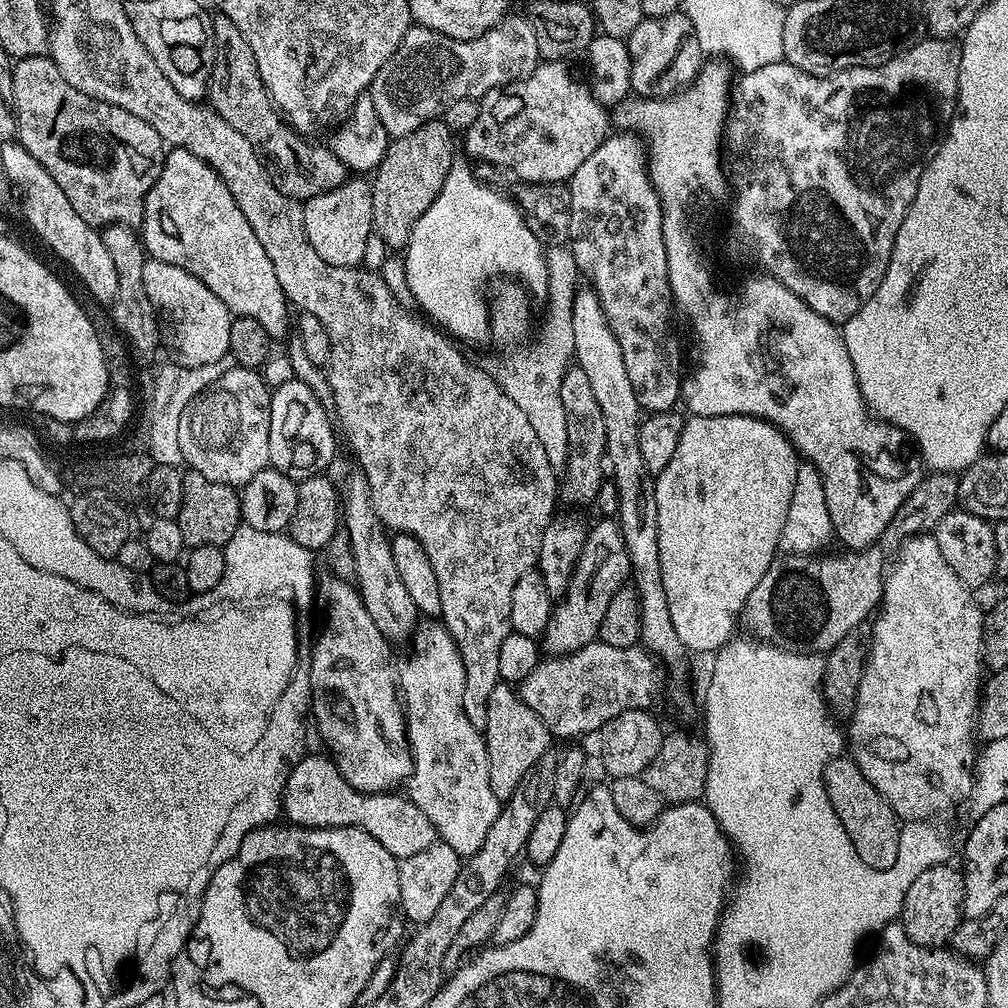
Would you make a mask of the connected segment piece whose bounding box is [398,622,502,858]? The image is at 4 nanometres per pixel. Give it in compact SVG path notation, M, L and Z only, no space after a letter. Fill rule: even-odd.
M440 622L428 624L415 633L417 652L412 652L398 664L398 691L404 706L404 715L408 722L408 743L412 746L414 767L406 781L406 796L425 812L436 827L439 839L449 844L461 858L473 856L486 842L494 818L498 818L502 801L490 790L490 766L481 729L466 718L462 706L462 694L466 691L466 670L458 654L452 635Z

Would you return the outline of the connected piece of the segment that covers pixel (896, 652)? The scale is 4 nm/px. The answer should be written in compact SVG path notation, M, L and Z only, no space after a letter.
M935 535L911 536L896 553L887 569L884 578L884 596L880 600L880 607L870 624L868 661L864 664L856 705L846 724L846 748L850 753L850 759L858 766L858 770L862 770L862 774L866 774L870 786L874 786L874 790L878 790L878 794L882 794L882 798L892 807L897 817L904 822L931 821L936 818L932 816L940 816L943 812L950 811L959 800L967 801L972 790L978 755L978 740L974 733L976 710L980 706L982 691L980 668L982 669L982 653L984 651L984 612L976 605L976 600L972 596L975 596L973 589L967 588L958 578L958 574L954 574L954 570L950 570L946 558L942 558L942 550L938 550Z

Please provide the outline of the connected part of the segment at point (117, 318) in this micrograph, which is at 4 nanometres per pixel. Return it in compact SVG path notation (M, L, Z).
M110 224L100 232L100 237L102 242L106 242L106 250L110 250L110 258L114 258L114 270L118 270L118 294L110 302L115 329L133 353L136 351L140 356L148 356L160 344L162 325L142 280L142 268L150 257L144 251L141 233L127 224Z

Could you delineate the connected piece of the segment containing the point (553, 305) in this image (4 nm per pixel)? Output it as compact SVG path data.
M552 246L546 252L548 258L548 294L546 303L548 309L544 312L544 321L540 324L540 329L536 332L536 337L529 344L524 344L528 340L528 300L529 295L520 286L508 288L505 292L500 292L490 300L490 336L496 344L505 352L508 357L504 360L504 365L498 371L500 385L504 387L504 393L518 406L522 406L522 414L530 418L530 426L538 434L542 446L546 450L546 458L550 458L552 467L563 470L568 466L568 439L566 438L566 406L562 406L562 378L566 370L573 367L576 346L574 344L574 322L572 321L572 307L574 298L578 291L576 279L581 279L580 267L574 262L574 254L571 247Z

